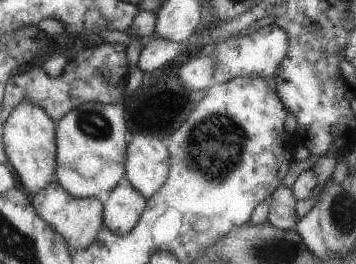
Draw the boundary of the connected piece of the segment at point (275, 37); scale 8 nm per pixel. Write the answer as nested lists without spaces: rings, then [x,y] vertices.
[[[266,25],[247,36],[230,37],[222,41],[211,55],[215,56],[213,82],[225,83],[238,75],[256,75],[264,77],[264,80],[267,80],[275,88],[276,69],[287,53],[287,40],[288,37],[284,29],[276,25]]]

